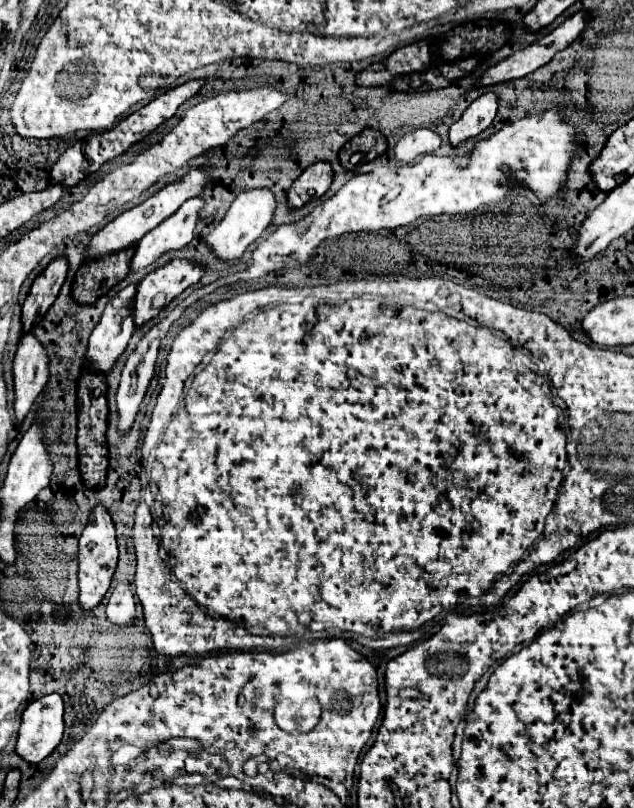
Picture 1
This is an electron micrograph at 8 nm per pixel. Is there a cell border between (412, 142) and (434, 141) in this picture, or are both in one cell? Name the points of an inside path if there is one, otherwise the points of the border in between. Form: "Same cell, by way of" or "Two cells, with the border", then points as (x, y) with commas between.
Same cell, by way of (419, 143)

